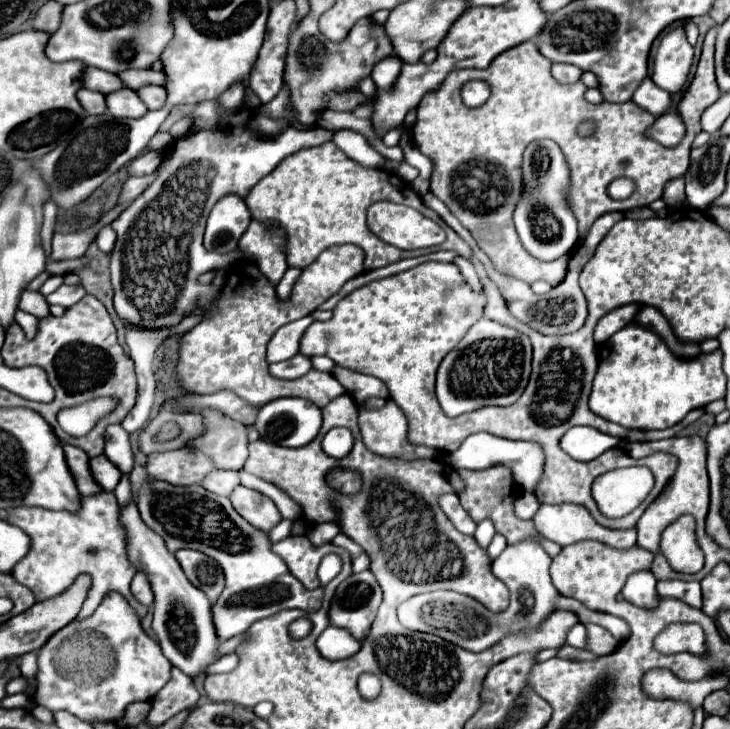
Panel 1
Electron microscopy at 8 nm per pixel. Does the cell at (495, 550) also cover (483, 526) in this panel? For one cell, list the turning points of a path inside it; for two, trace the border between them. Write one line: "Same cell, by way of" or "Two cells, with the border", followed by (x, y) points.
Two cells, with the border (487, 548), (490, 546), (490, 543), (492, 542), (492, 539), (494, 538), (494, 535), (497, 532)

